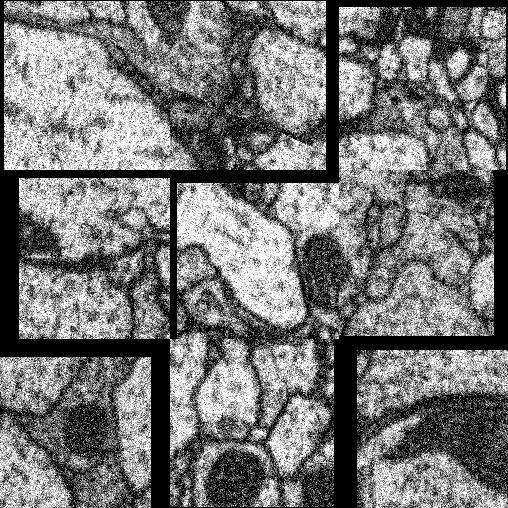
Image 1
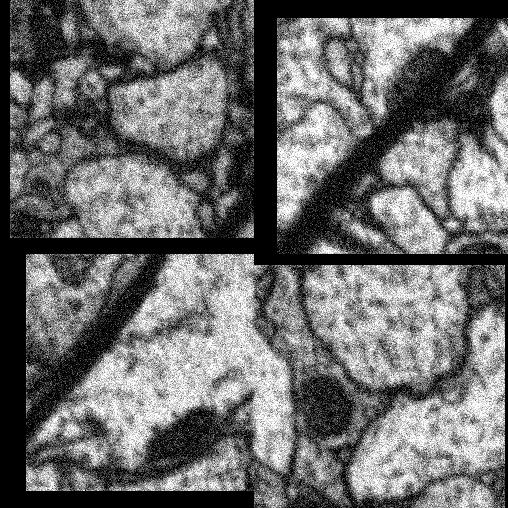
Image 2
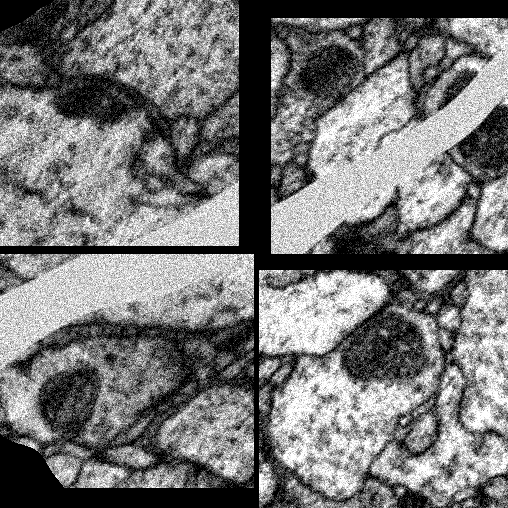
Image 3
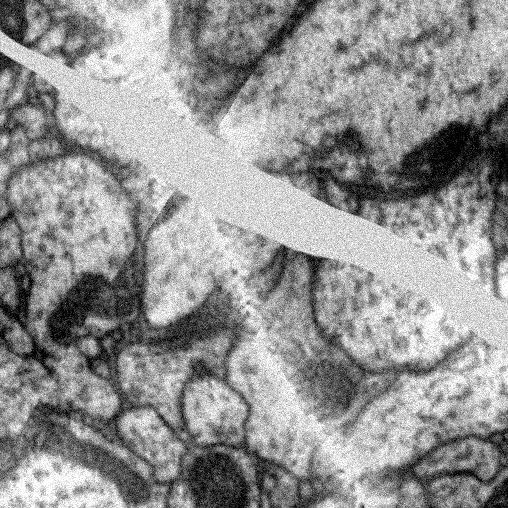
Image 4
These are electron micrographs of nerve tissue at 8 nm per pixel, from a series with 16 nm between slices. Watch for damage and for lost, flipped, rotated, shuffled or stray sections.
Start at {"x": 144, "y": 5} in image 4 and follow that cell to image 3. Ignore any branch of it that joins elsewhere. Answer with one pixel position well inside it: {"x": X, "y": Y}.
{"x": 218, "y": 425}

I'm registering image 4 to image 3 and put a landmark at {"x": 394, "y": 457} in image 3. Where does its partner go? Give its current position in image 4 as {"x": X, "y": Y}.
{"x": 8, "y": 250}

